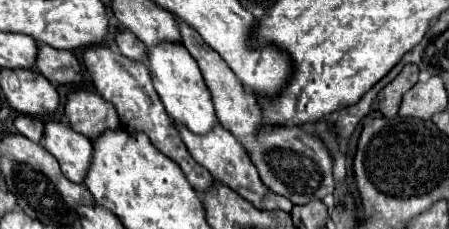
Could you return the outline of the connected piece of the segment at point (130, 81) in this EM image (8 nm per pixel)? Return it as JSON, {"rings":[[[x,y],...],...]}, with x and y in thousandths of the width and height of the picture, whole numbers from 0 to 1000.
{"rings":[[[236,192],[192,210],[187,236],[183,236],[183,262],[187,262],[187,288],[192,288],[214,393],[223,402],[223,419],[241,445],[254,445],[272,559],[285,568],[285,576],[325,576],[330,603],[339,611],[339,629],[405,734],[405,751],[410,751],[414,786],[423,795],[423,812],[441,847],[454,847],[454,830],[468,821],[477,786],[472,786],[468,751],[459,751],[459,734],[450,734],[423,681],[419,646],[405,629],[405,603],[401,603],[396,568],[388,559],[383,515],[370,498],[352,410],[343,402],[343,376],[339,376],[334,314],[330,314],[325,279],[307,271],[307,262],[290,262],[290,253],[272,245],[258,210],[236,201]]]}

